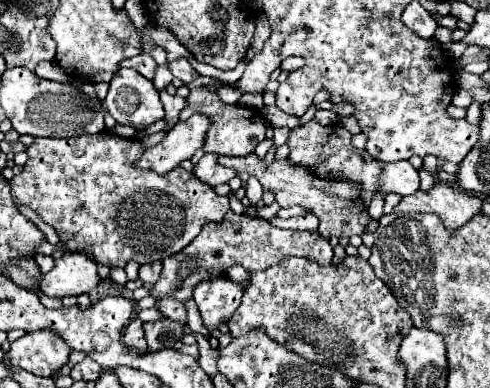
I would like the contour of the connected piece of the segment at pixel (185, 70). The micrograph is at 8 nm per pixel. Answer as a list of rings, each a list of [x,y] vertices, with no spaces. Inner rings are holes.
[[[179,58],[179,60],[173,60],[171,62],[171,72],[175,78],[183,80],[183,84],[191,84],[195,78],[197,78],[197,72],[191,68],[191,64],[185,60],[185,58]]]

